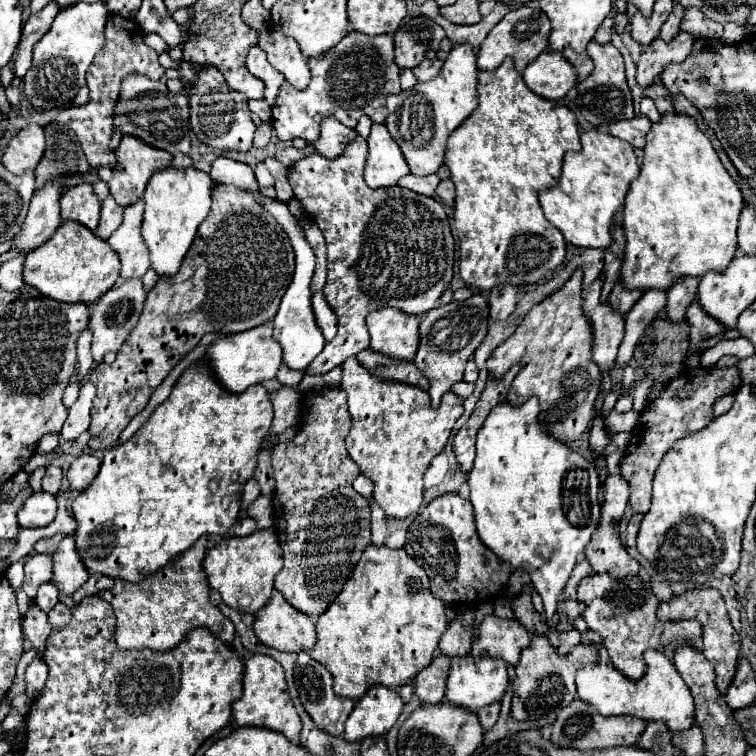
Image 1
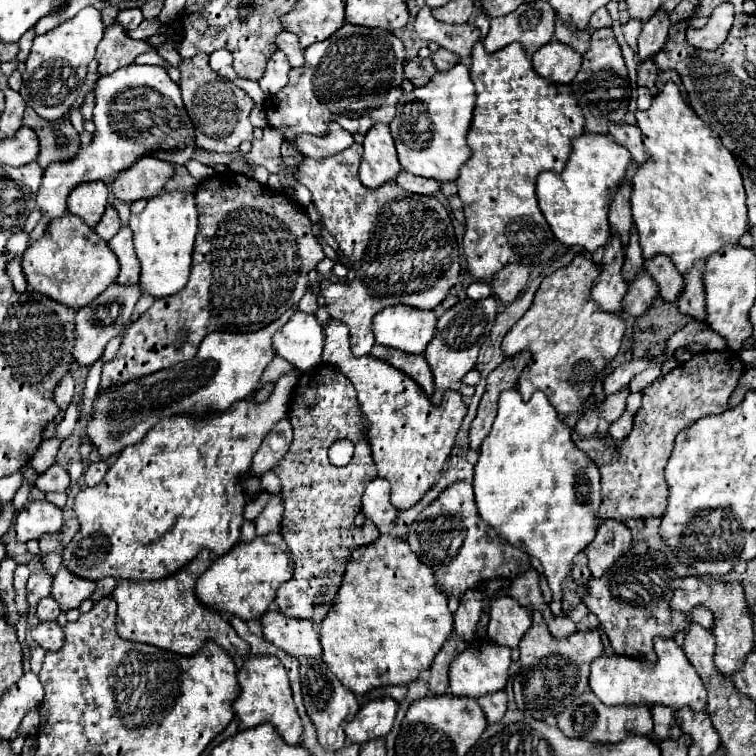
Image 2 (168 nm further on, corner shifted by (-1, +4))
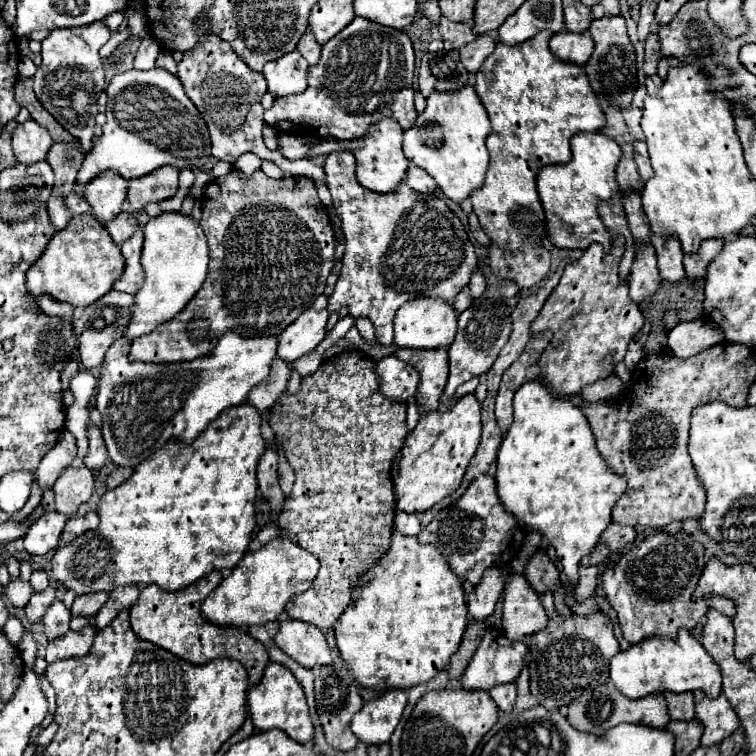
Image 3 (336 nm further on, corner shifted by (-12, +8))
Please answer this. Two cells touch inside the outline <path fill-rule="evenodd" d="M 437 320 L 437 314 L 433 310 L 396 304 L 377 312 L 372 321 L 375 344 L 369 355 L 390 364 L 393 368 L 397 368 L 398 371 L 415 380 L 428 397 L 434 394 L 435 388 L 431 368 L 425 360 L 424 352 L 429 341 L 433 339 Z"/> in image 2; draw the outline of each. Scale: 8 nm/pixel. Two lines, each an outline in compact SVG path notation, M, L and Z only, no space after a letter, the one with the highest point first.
M401 304L383 308L373 318L375 343L415 355L424 354L437 324L433 310Z
M375 343L369 355L373 356L373 358L378 358L382 362L386 362L386 364L390 364L393 368L397 368L398 371L415 380L428 397L434 394L434 379L424 354L415 355Z

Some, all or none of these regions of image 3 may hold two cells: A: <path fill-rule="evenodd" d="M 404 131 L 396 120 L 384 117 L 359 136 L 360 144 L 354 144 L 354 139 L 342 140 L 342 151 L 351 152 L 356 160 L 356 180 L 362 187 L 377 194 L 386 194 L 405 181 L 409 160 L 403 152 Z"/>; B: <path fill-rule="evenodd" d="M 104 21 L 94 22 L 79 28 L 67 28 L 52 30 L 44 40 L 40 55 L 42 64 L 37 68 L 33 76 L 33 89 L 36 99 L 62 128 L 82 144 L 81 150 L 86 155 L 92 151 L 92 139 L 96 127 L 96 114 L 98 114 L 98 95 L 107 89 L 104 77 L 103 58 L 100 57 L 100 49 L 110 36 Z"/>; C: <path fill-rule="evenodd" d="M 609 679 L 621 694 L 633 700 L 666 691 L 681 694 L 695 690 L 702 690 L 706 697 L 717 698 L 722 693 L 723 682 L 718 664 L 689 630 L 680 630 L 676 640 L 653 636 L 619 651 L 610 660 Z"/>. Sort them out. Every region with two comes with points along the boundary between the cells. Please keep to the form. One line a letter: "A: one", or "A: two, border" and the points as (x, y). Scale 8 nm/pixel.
A: one
B: one
C: one

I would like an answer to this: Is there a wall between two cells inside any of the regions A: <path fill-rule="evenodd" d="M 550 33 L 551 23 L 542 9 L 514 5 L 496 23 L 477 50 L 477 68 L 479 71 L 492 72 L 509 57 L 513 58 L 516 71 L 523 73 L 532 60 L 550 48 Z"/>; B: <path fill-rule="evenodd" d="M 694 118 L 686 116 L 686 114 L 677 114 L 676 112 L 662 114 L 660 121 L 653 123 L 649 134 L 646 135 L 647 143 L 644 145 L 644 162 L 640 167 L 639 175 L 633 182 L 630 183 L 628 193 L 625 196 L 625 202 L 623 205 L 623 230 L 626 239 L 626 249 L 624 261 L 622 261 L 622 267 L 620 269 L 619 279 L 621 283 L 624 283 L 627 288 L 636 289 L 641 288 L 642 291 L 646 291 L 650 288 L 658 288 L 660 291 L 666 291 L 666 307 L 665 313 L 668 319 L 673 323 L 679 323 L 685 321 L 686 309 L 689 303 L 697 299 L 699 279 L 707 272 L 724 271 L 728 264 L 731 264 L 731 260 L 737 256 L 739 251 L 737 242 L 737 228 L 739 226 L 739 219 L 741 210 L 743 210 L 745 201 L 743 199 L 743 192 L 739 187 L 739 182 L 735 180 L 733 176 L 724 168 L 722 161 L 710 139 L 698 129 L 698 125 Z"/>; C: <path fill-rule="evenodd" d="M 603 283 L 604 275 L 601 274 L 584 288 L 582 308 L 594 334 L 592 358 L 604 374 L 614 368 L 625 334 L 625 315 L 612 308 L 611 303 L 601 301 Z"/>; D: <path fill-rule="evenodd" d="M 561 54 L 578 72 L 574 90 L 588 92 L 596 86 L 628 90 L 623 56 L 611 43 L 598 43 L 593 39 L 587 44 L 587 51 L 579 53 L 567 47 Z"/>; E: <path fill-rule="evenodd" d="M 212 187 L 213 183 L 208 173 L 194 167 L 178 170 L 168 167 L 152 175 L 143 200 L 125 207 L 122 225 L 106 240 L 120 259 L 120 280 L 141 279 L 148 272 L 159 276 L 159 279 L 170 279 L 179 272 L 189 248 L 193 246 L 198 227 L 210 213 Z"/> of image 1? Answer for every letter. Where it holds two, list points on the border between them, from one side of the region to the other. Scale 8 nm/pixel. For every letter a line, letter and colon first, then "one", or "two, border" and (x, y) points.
A: one
B: two, border (698, 279), (692, 275), (681, 275), (666, 291)
C: one
D: two, border (587, 51), (592, 62), (592, 68), (587, 75), (577, 81)
E: two, border (143, 200), (144, 209), (140, 225), (140, 239), (148, 253), (150, 271)

